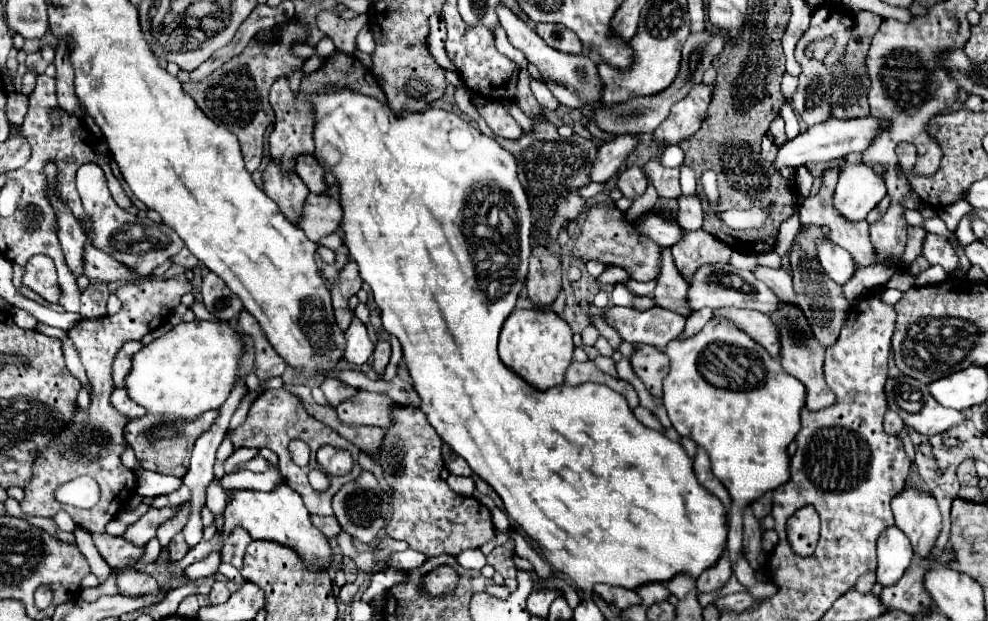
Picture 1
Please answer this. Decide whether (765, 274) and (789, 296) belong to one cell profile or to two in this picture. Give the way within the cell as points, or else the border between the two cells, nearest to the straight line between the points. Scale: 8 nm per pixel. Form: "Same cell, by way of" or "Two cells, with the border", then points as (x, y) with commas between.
Same cell, by way of (780, 282)

